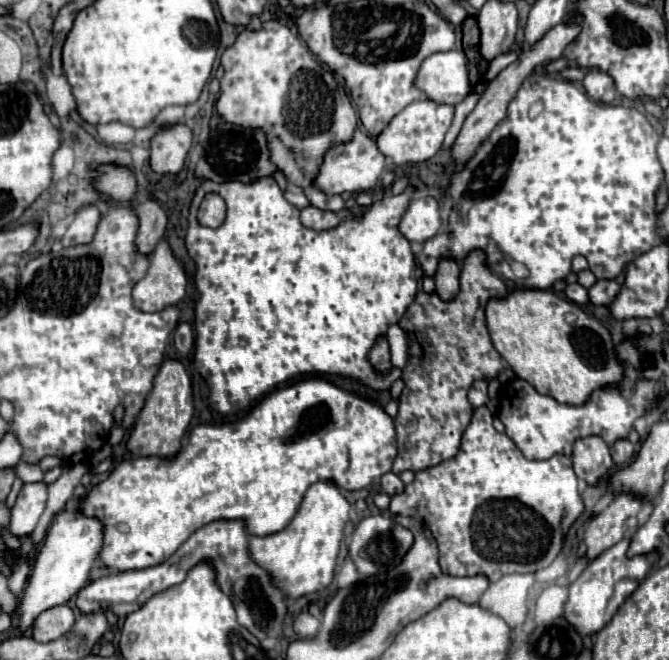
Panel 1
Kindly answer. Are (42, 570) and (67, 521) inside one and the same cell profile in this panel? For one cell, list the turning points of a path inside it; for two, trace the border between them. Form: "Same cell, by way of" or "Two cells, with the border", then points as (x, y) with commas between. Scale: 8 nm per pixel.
Same cell, by way of (62, 547)

